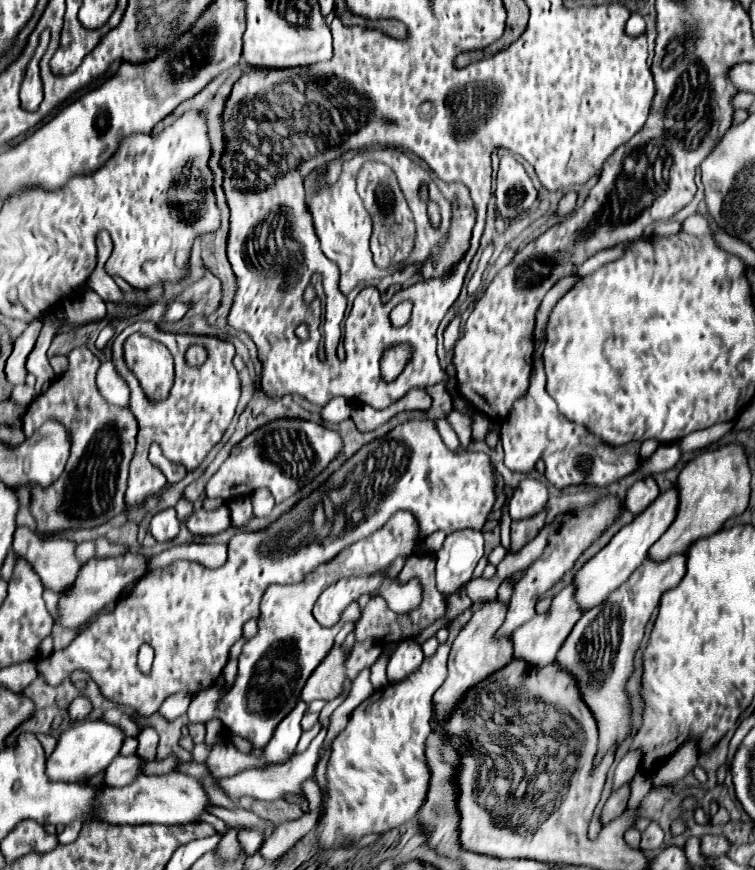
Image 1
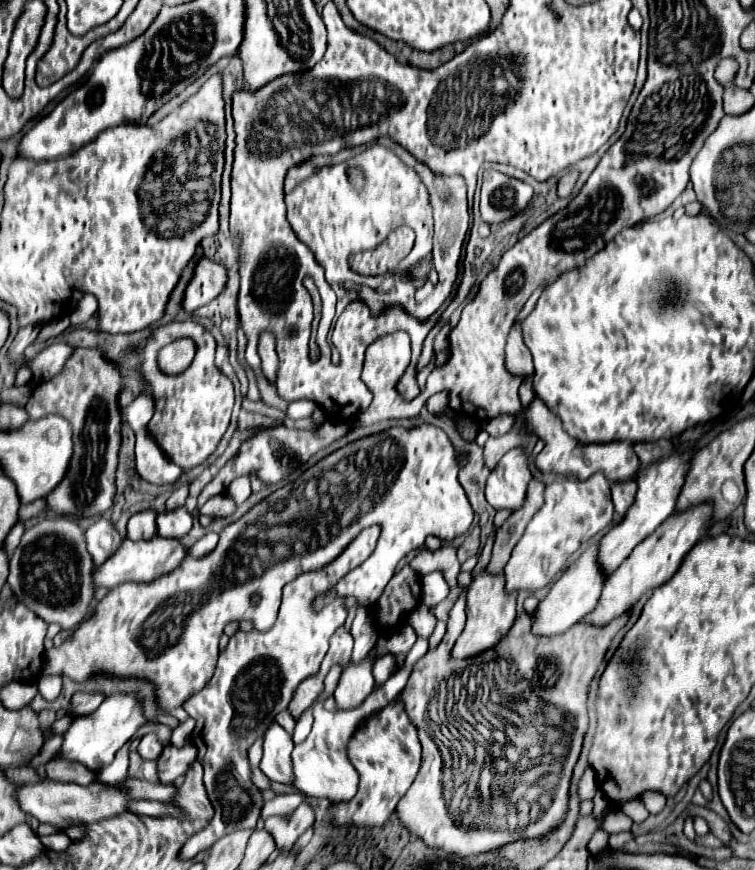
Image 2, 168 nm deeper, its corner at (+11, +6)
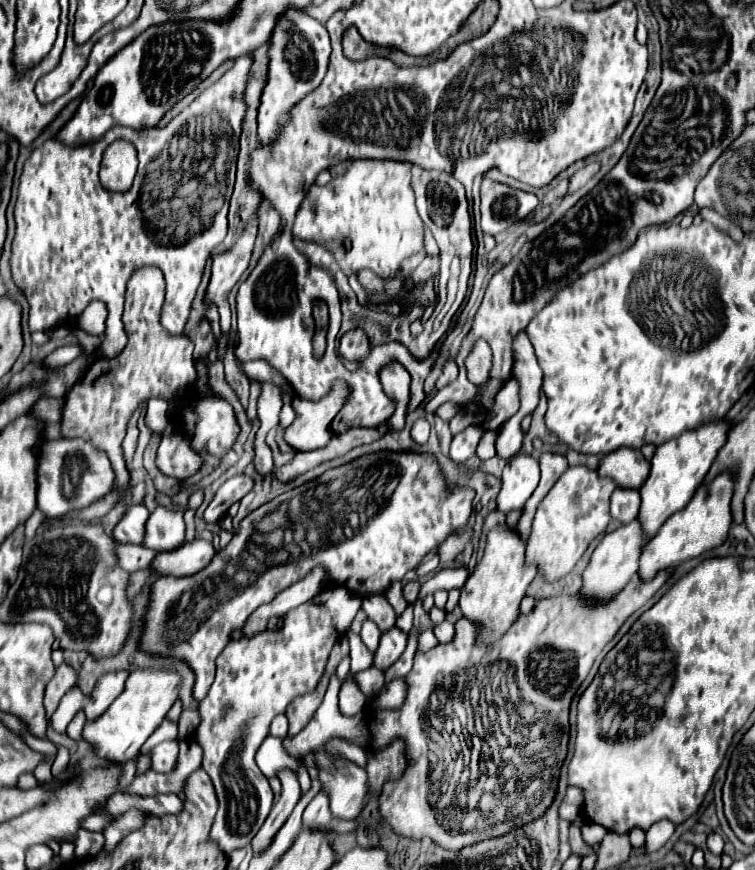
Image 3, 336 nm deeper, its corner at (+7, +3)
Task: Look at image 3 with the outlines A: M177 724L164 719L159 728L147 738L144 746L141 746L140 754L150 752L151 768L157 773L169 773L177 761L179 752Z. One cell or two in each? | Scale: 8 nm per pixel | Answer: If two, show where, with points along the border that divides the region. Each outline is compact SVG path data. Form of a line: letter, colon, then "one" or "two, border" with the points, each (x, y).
A: two, border (176, 741), (167, 740), (159, 742), (150, 752)

